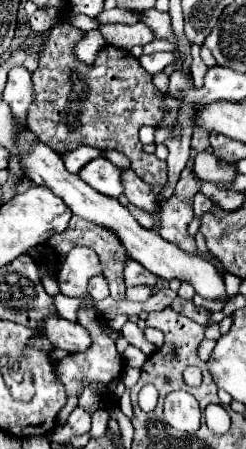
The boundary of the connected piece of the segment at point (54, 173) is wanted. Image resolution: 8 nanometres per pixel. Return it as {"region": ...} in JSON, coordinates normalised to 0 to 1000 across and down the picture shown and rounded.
{"region":[[[150,316],[134,325],[134,334],[93,352],[93,370],[102,370],[110,392],[118,392],[118,401],[134,410],[215,423],[240,441],[264,445],[264,454],[297,468],[297,477],[313,477],[321,486],[337,486],[354,494],[386,494],[394,503],[419,503],[419,508],[451,512],[484,530],[484,539],[500,543],[508,561],[541,579],[573,584],[606,606],[622,606],[622,610],[638,610],[646,619],[671,619],[671,624],[695,624],[695,619],[760,624],[760,628],[785,633],[785,641],[825,664],[858,664],[858,668],[923,664],[907,615],[882,606],[874,592],[858,592],[825,575],[768,570],[760,561],[728,557],[720,548],[695,548],[679,535],[663,535],[646,526],[638,512],[598,512],[598,508],[565,503],[565,494],[549,494],[533,472],[476,441],[451,441],[451,437],[427,437],[427,432],[394,432],[394,423],[354,414],[313,388],[272,383],[264,370],[256,370],[256,356],[240,352],[240,343],[224,334],[207,334],[199,325],[183,325],[175,316]]]}

